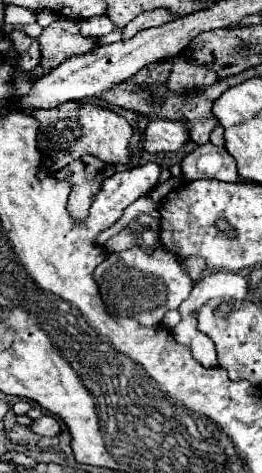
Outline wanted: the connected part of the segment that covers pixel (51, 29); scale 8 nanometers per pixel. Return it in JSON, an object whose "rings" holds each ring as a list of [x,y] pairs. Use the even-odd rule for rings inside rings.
{"rings":[[[61,17],[61,19],[53,21],[49,27],[45,27],[43,33],[39,35],[41,67],[53,69],[55,65],[61,65],[67,57],[93,51],[95,41],[97,39],[79,35],[79,23],[77,21]]]}

